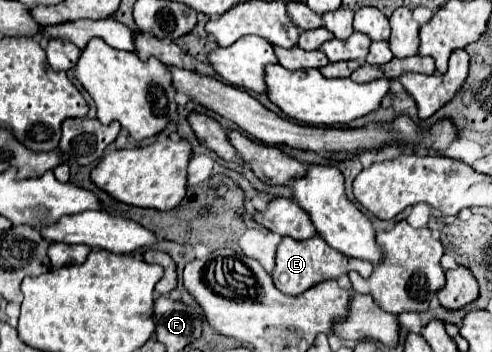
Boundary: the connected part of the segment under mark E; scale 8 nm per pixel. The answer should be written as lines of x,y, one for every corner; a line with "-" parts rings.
312,236
308,240
292,240
292,238
282,238
282,242
278,244
278,252
276,252
276,266
272,270
272,280
274,286
290,296
302,294
308,288
312,288
314,284
320,284
324,280
336,280
342,274
348,272
358,272
362,278
368,278
372,274
372,264
366,260
356,260
356,258
348,258
342,256
340,252
336,252
334,248
330,248
320,236

